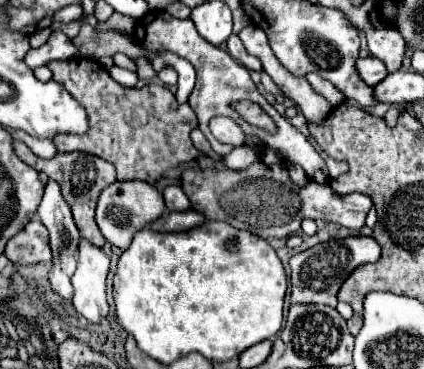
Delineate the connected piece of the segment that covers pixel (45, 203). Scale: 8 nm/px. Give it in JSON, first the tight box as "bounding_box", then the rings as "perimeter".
{"bounding_box":[38,180,80,300],"perimeter":[[[48,180],[42,202],[38,206],[38,216],[40,222],[48,228],[50,232],[50,250],[52,250],[52,270],[48,272],[48,282],[54,294],[58,294],[62,300],[72,300],[72,284],[70,278],[76,270],[76,252],[78,252],[78,242],[80,242],[80,234],[78,228],[72,220],[72,212],[70,206],[64,202],[62,194],[60,194],[60,186],[54,180]]]}

